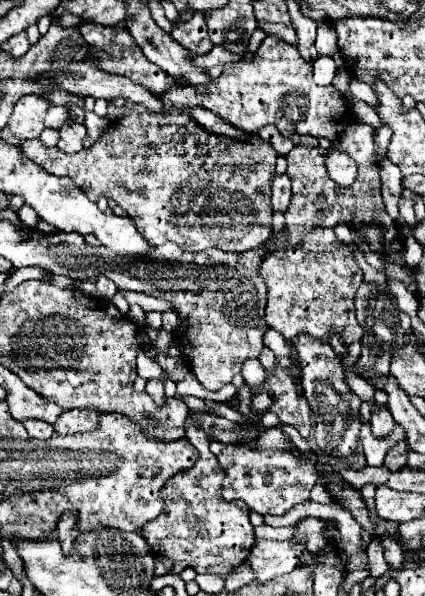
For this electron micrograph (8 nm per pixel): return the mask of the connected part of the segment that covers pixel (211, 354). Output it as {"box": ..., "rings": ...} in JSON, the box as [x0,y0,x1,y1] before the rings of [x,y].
{"box":[118,243,268,391],"rings":[[[166,243],[164,247],[156,247],[152,257],[170,263],[156,263],[156,267],[132,267],[128,273],[122,273],[124,279],[118,279],[118,289],[146,293],[164,301],[170,301],[180,317],[180,335],[178,343],[184,347],[184,357],[194,365],[196,379],[208,391],[218,391],[222,385],[230,383],[234,375],[240,373],[240,367],[246,359],[258,357],[262,351],[262,335],[268,325],[264,323],[262,309],[266,307],[266,283],[258,273],[258,265],[262,265],[262,247],[252,249],[252,265],[240,259],[238,253],[226,253],[222,249],[206,249],[206,251],[184,251],[176,243]]]}

